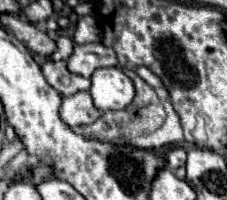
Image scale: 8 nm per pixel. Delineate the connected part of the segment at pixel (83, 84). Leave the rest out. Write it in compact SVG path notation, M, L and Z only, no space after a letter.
M48 60L42 66L42 74L48 80L48 84L52 88L56 88L62 96L70 96L70 94L76 94L80 90L88 90L90 88L90 80L84 78L84 76L68 72L64 60L60 60L60 62Z

